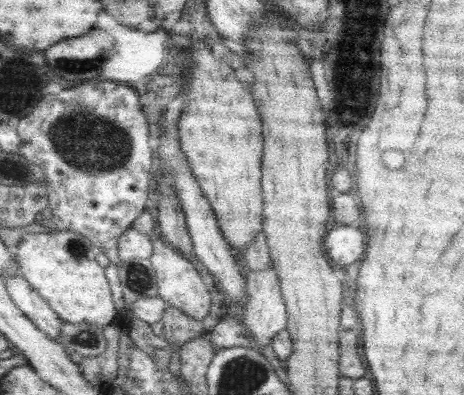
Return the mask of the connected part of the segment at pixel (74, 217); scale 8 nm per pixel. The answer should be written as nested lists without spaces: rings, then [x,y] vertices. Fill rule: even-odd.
[[[84,83],[84,85],[78,85],[78,87],[72,87],[72,89],[66,89],[58,94],[47,94],[32,108],[32,111],[28,112],[23,118],[20,118],[17,126],[17,135],[20,139],[20,148],[16,154],[20,155],[23,159],[30,161],[34,166],[40,167],[46,175],[46,195],[48,199],[47,207],[52,209],[52,214],[57,219],[59,228],[68,229],[89,239],[96,250],[96,253],[104,253],[106,257],[111,261],[109,266],[106,267],[105,277],[112,294],[112,301],[116,307],[116,318],[120,320],[125,319],[125,303],[123,299],[123,291],[121,287],[120,278],[118,278],[118,263],[120,263],[118,253],[119,237],[131,227],[132,222],[136,220],[145,210],[146,201],[148,201],[150,189],[150,182],[152,179],[153,164],[155,159],[155,150],[152,149],[149,141],[149,129],[148,120],[146,114],[140,109],[138,105],[138,95],[134,89],[130,87],[124,87],[124,85],[116,85],[116,83]]]

